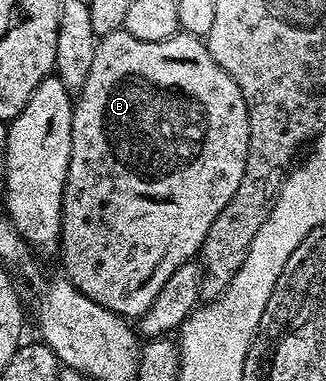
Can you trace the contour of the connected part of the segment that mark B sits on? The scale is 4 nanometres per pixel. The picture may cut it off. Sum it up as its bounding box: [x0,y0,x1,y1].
[58,29,250,319]

